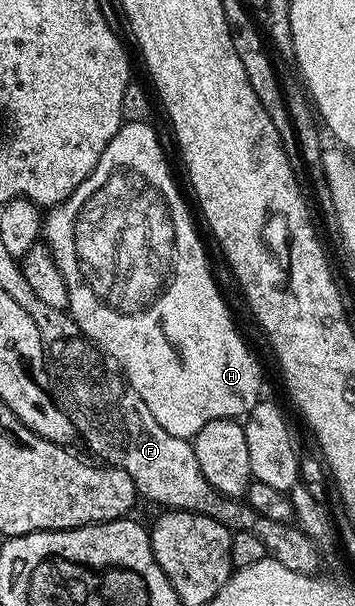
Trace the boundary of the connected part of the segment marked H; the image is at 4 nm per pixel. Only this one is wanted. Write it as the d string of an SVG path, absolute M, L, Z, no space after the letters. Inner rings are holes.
M124 122L113 137L113 141L105 145L105 153L101 153L101 161L97 161L93 173L89 173L89 177L85 177L85 181L81 181L81 185L73 189L73 193L65 202L58 203L46 212L41 223L41 235L51 250L53 261L57 261L57 269L61 269L61 277L65 277L65 285L69 289L66 310L78 327L78 334L98 345L109 357L113 357L113 361L117 361L127 385L137 391L138 396L145 401L146 407L166 432L171 433L173 437L191 441L194 440L195 434L205 429L205 425L209 425L209 421L244 416L260 402L259 363L251 356L246 341L239 336L239 331L231 320L231 311L227 308L214 277L211 276L211 267L207 264L207 251L199 240L199 231L191 220L191 211L187 208L174 177L171 176L171 167L163 156L163 147L151 126L150 122Z

